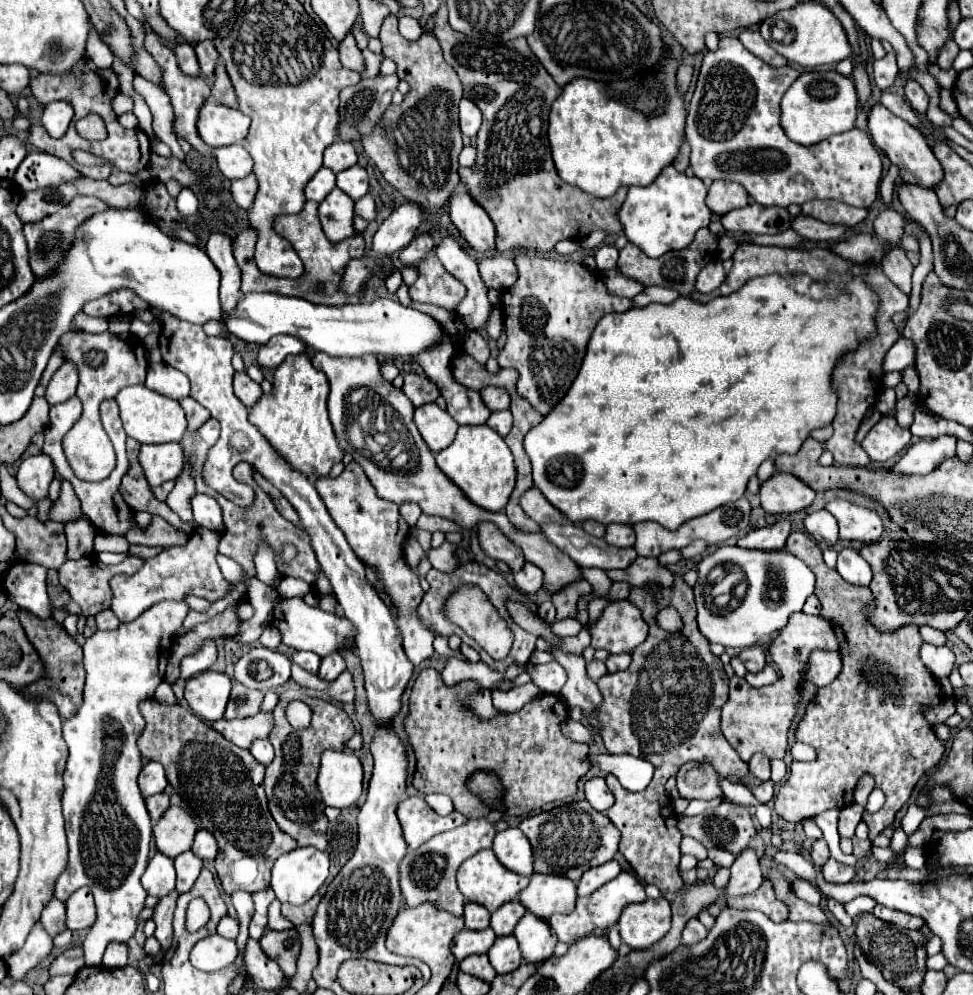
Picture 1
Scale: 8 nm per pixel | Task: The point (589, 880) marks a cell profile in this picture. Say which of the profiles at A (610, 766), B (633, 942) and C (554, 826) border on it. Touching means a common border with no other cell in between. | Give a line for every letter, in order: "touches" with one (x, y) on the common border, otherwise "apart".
A: apart
B: apart
C: touches (593, 867)

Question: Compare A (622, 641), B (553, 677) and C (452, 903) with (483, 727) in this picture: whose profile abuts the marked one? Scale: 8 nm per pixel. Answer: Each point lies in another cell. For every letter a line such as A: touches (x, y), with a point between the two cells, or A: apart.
A: apart
B: touches (551, 692)
C: touches (478, 817)

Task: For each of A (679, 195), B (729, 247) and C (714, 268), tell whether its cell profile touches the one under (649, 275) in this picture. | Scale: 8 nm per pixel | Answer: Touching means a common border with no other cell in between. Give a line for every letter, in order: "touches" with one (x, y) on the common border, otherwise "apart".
A: touches (667, 251)
B: touches (717, 247)
C: touches (700, 271)

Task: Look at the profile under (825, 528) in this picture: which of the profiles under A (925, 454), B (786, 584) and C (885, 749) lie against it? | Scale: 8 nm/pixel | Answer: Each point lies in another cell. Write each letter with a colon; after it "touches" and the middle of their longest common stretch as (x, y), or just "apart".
A: apart
B: apart
C: touches (812, 538)

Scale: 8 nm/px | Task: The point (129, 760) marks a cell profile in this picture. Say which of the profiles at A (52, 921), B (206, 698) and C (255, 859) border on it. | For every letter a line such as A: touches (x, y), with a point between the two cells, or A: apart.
A: touches (59, 899)
B: apart
C: touches (144, 726)

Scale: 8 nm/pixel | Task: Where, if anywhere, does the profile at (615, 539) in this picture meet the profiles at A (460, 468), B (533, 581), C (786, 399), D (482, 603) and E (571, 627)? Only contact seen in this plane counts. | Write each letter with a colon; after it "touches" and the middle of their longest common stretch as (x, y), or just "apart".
A: apart
B: apart
C: touches (619, 523)
D: apart
E: apart

